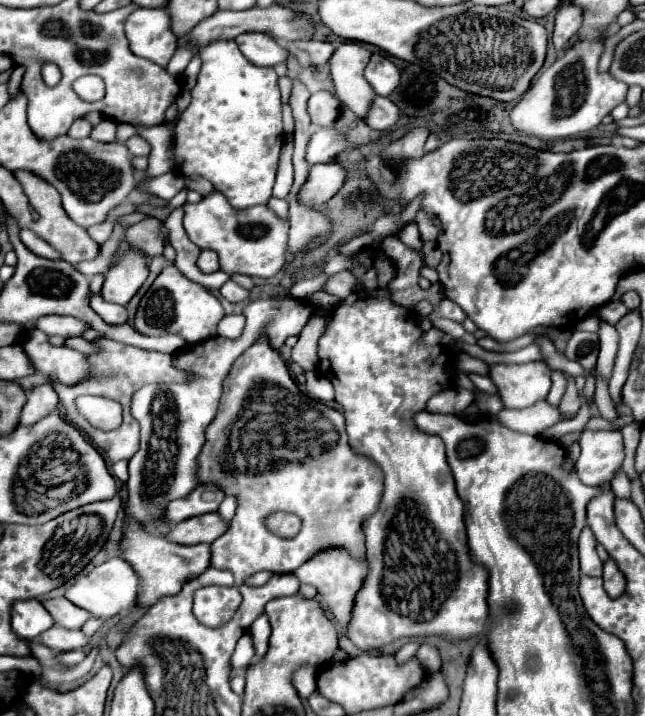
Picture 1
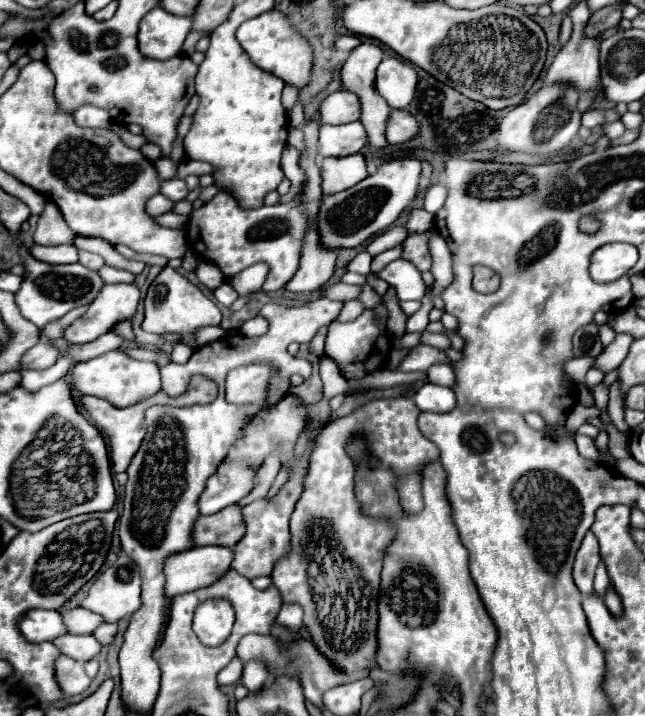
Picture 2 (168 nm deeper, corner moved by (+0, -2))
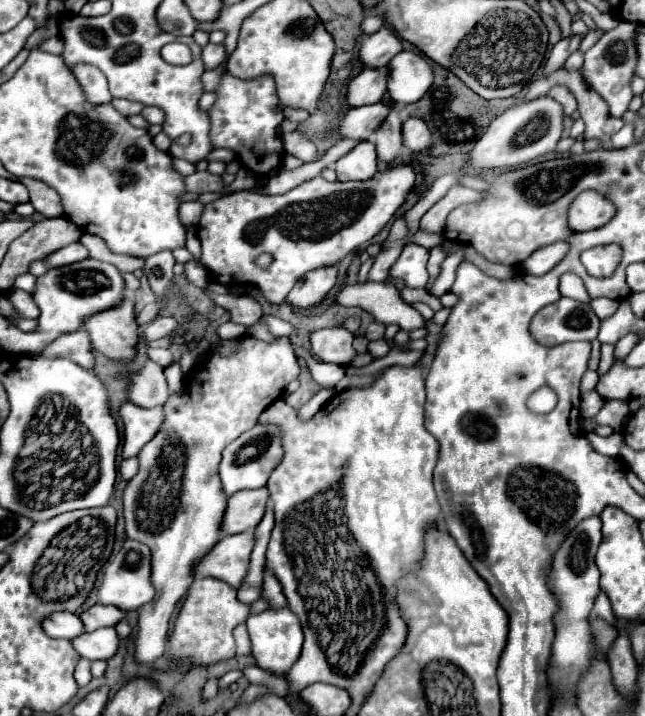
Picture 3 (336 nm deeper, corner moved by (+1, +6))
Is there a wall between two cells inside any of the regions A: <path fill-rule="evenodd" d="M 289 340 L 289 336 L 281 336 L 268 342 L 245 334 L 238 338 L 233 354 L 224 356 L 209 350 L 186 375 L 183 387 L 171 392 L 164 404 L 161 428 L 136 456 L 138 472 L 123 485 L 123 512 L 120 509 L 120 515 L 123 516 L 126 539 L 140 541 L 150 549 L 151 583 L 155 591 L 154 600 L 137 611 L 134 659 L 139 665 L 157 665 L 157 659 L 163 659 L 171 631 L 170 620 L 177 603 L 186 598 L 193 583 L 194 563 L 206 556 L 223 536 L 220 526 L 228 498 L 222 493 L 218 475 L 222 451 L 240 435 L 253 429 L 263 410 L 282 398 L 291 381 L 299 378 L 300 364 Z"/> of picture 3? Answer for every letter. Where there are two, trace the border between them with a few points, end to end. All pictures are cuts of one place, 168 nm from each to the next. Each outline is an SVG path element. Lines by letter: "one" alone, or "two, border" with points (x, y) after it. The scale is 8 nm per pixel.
A: one

